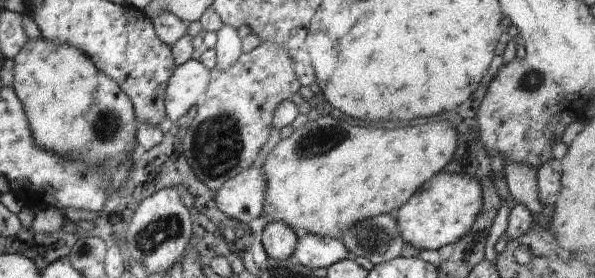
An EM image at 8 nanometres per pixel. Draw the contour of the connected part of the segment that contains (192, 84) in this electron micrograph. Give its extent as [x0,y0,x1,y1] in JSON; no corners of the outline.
[165,59,211,122]

